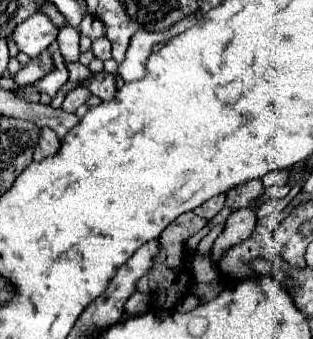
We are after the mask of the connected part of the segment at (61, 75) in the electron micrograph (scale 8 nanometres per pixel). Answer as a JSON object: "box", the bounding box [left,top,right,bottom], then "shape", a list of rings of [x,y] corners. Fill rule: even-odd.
{"box":[21,41,68,97],"shape":[[[56,41],[50,45],[50,51],[52,51],[52,55],[54,55],[56,71],[50,73],[50,75],[46,75],[44,79],[36,81],[34,85],[22,87],[21,90],[24,93],[30,94],[34,91],[40,91],[40,93],[42,93],[42,91],[44,91],[44,93],[48,93],[50,97],[54,97],[56,91],[68,81],[68,71],[66,71],[66,67],[64,67],[64,59],[62,59],[62,55],[60,55],[60,51],[58,51],[58,43],[56,43]]]}

